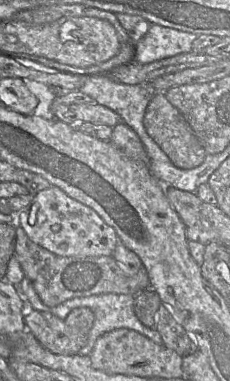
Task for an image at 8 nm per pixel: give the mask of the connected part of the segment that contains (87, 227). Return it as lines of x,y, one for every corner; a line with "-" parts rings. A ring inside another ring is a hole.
53,185
32,194
30,204
16,215
16,225
23,228
32,242
62,257
111,256
118,244
116,231
92,208

